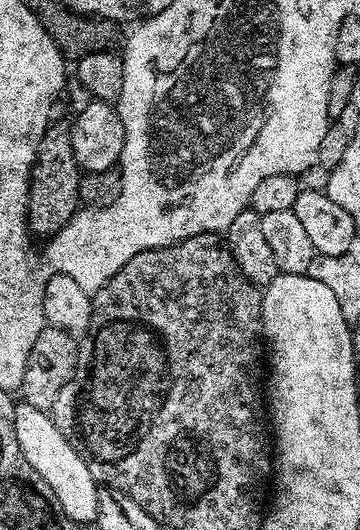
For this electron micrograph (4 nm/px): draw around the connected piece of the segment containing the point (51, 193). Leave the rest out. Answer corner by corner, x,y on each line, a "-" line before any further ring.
52,121
41,130
40,138
36,141
36,156
32,166
32,176
28,179
28,229
33,236
51,237
58,234
81,206
80,177
82,172
74,157
74,145
70,145
71,136
72,129
67,122
56,123
56,121

